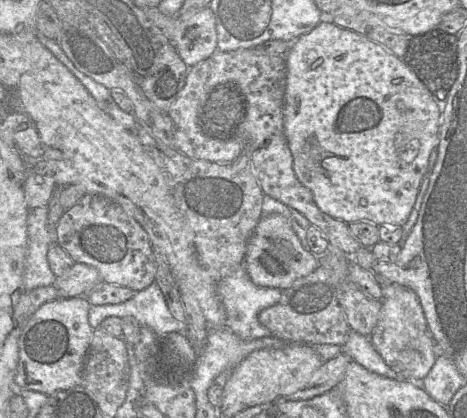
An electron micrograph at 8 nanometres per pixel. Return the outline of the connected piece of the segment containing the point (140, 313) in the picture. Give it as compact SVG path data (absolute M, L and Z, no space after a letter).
M154 281L132 298L119 304L90 305L88 320L92 329L110 316L133 316L142 326L151 328L159 337L174 331L186 333L187 325L170 312L163 292Z

